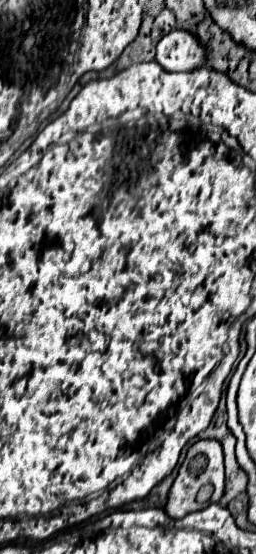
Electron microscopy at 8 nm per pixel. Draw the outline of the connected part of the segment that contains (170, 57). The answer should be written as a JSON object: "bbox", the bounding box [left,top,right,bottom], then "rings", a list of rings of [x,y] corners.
{"bbox":[156,29,206,71],"rings":[[[174,29],[158,45],[160,47],[156,53],[156,61],[166,71],[188,71],[206,65],[206,55],[202,53],[198,41],[190,37],[190,33]]]}

